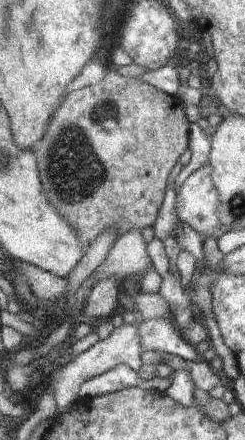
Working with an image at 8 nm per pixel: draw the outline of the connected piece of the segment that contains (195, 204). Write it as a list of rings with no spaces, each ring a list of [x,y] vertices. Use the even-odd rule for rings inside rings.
[[[210,164],[201,167],[184,180],[176,193],[175,208],[179,220],[196,230],[203,242],[210,237],[218,240],[227,232],[219,219],[221,199],[212,174]]]

